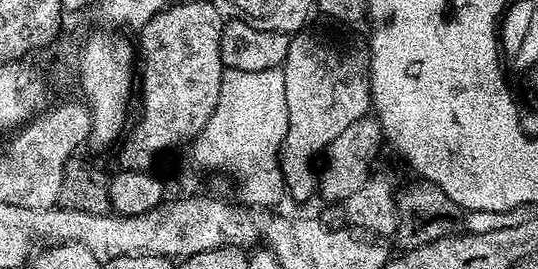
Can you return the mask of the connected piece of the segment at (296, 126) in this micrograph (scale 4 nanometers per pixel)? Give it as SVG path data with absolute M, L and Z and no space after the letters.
M301 31L291 38L288 42L288 50L286 51L286 59L283 63L284 78L286 79L286 111L288 112L288 130L286 131L286 139L280 145L278 154L278 164L280 173L284 177L284 187L287 196L293 197L296 201L308 201L318 193L318 173L314 168L312 170L312 160L319 158L321 154L327 150L330 143L334 143L334 139L338 139L338 135L342 135L342 131L346 131L346 127L350 127L350 123L358 123L358 119L369 116L372 109L372 88L370 87L370 79L368 78L368 51L367 48L360 49L339 49L336 45L327 45L324 41L319 41L316 37L311 37L308 31Z

